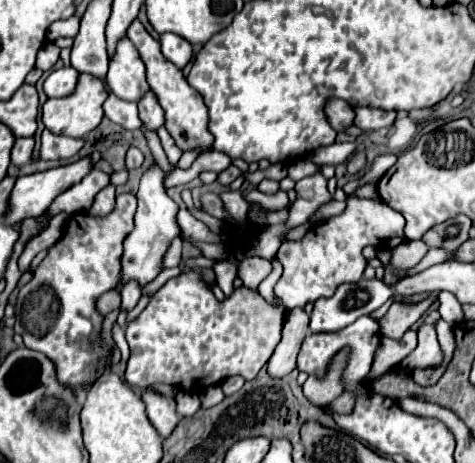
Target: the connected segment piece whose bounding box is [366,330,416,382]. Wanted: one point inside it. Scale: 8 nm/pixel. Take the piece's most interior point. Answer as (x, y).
(387, 355)

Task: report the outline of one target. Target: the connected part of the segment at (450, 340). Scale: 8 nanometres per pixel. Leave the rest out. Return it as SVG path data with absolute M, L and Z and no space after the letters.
M439 319L436 332L438 332L438 342L442 344L442 350L444 350L444 362L448 366L456 348L453 328L444 320Z

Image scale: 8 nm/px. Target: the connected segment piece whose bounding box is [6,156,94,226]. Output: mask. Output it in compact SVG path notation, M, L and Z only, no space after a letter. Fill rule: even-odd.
M86 156L86 158L80 158L74 164L68 164L68 166L58 166L58 168L52 168L52 170L44 170L44 172L20 176L16 180L16 186L14 186L12 196L10 196L10 208L8 208L8 214L6 214L6 224L12 226L12 224L16 224L16 222L20 222L24 218L40 216L58 194L62 194L70 186L78 184L92 170L94 170L94 162L90 160L90 156Z

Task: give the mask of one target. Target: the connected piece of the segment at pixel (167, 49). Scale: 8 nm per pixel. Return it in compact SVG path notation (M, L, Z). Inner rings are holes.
M162 34L160 36L160 44L162 44L162 54L176 64L178 68L184 68L190 60L192 60L192 44L186 42L184 38L176 36L176 34Z

